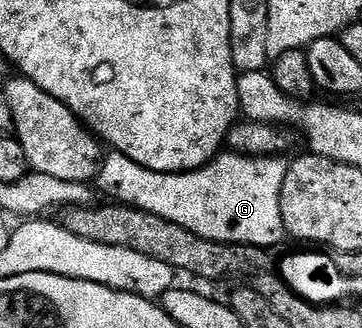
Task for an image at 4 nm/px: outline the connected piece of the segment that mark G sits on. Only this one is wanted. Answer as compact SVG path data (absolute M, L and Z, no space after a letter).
M109 151L97 170L95 189L98 194L106 193L110 202L159 215L159 219L179 223L179 227L187 227L187 231L203 239L228 245L280 246L287 237L279 207L284 172L233 173L231 166L216 164L189 173L160 173L139 167L127 155Z

